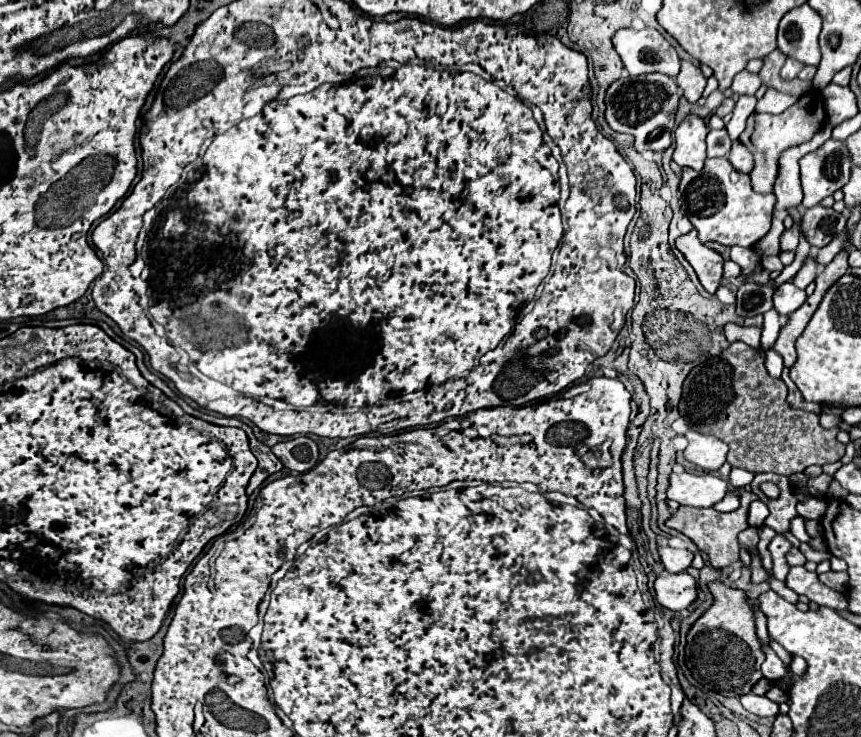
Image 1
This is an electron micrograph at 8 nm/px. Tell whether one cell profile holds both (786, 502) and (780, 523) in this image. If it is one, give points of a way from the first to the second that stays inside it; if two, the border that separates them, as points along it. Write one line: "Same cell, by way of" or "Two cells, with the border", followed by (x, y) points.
Same cell, by way of (775, 509)

